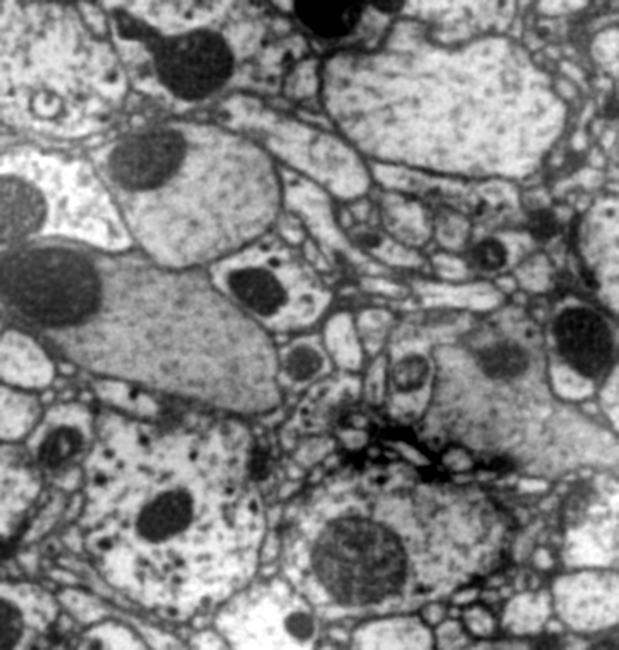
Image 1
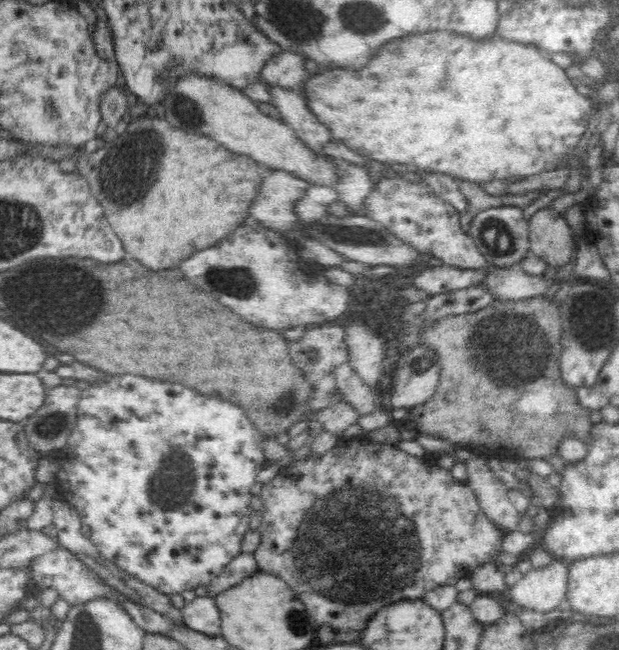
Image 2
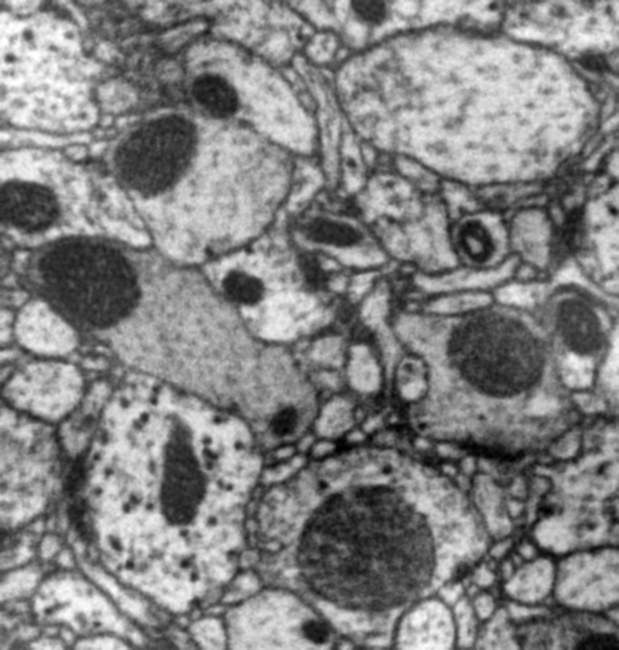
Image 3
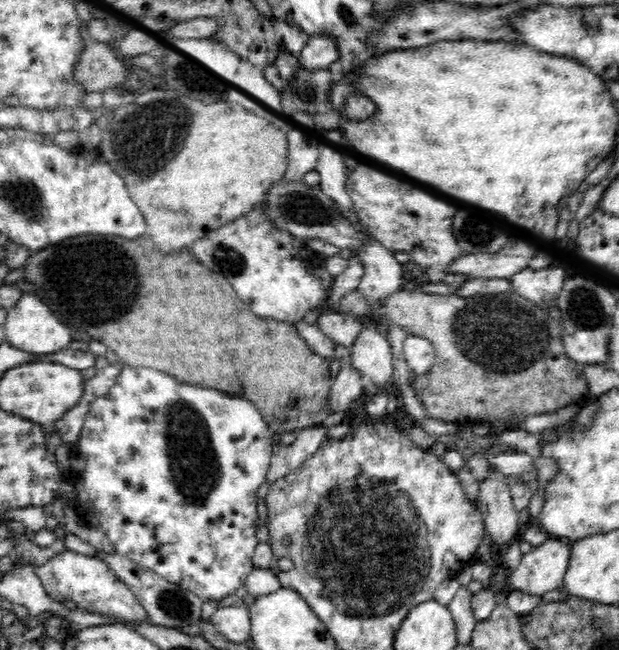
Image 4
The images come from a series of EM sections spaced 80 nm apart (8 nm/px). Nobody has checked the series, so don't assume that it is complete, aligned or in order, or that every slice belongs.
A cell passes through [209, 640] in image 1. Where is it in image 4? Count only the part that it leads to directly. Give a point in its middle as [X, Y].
[233, 623]

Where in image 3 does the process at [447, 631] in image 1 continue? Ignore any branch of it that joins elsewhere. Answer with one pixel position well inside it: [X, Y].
[467, 623]

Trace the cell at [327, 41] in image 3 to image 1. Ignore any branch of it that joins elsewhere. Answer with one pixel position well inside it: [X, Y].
[302, 83]

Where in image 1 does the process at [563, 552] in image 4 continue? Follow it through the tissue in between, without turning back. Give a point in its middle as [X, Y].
[524, 617]

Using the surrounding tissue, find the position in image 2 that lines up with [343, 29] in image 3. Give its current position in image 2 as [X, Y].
[320, 42]

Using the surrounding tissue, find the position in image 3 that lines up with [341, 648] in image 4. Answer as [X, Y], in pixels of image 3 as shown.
[344, 641]

